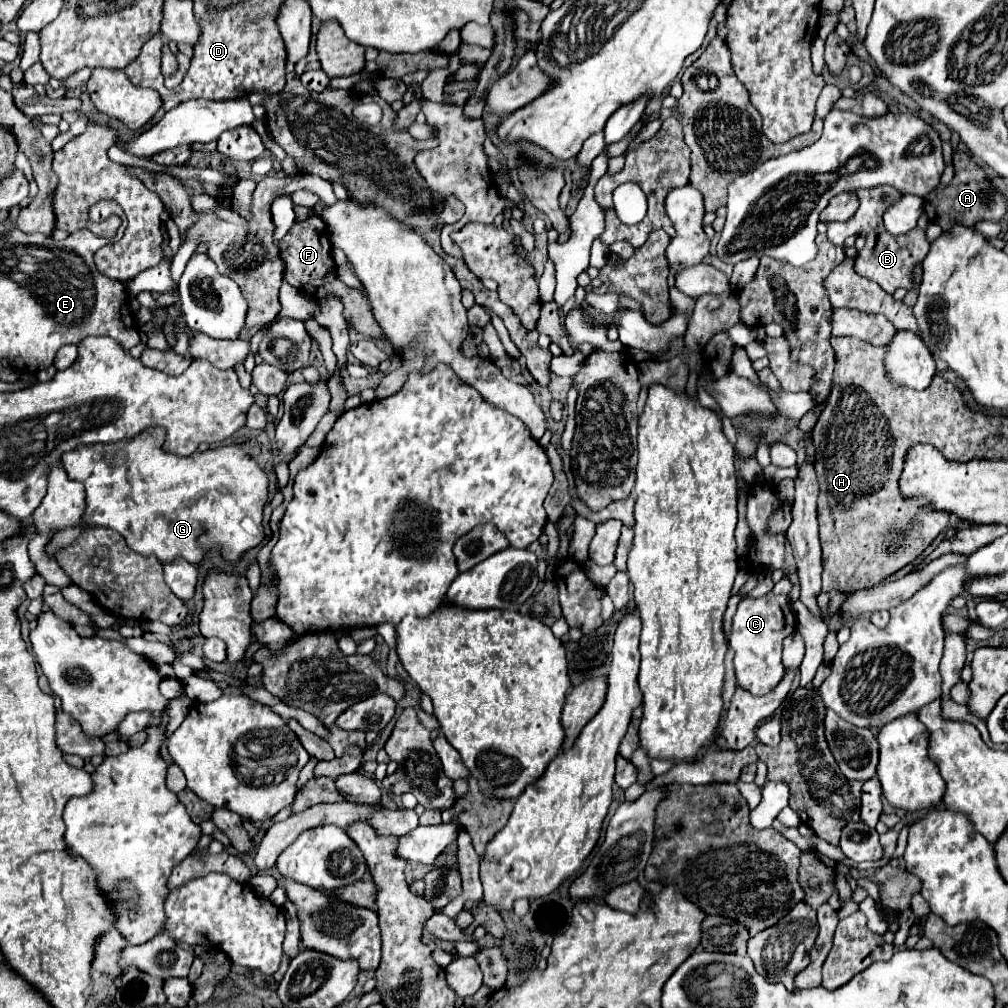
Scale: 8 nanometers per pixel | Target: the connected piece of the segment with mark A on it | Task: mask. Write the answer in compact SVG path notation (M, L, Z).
M955 151L953 155L955 177L949 185L939 185L929 197L925 197L925 211L929 213L929 221L943 227L943 231L953 229L955 225L973 227L977 221L999 221L1005 215L1005 199L993 191L987 183L983 169L965 153Z

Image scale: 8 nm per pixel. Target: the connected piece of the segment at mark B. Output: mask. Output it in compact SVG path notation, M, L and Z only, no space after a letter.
M881 185L877 189L857 189L855 193L857 193L857 199L859 199L857 213L849 221L843 221L843 223L841 221L831 221L831 223L827 223L827 237L829 237L829 241L835 243L835 245L843 245L843 241L847 237L863 235L865 237L865 247L863 247L863 251L855 259L855 271L859 275L879 283L881 289L885 289L887 293L893 293L897 287L911 289L911 285L913 285L911 271L929 253L929 243L925 239L925 231L915 227L909 233L893 237L885 229L885 225L883 225L883 211L891 203L897 203L901 199L901 193L897 193L897 189L893 189L889 185Z

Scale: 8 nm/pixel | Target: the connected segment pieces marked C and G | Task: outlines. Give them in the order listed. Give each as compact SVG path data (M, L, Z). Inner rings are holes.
M767 593L757 599L743 599L733 615L733 631L729 637L729 647L735 653L735 675L737 685L753 695L765 695L773 691L781 677L785 677L785 665L781 663L781 649L785 637L795 631L795 619L787 597Z
M151 429L149 433L143 433L143 435L137 435L133 437L131 441L117 441L113 445L103 445L103 443L97 443L97 445L81 445L77 451L71 451L71 453L65 453L63 455L63 467L67 471L67 475L73 479L73 481L81 481L85 485L85 491L87 491L87 507L85 507L85 523L87 525L103 525L103 527L109 527L109 529L115 529L117 533L121 533L127 541L127 545L141 553L141 555L155 555L159 561L173 561L175 557L183 557L185 561L189 563L199 563L203 559L203 551L209 549L209 547L221 547L221 553L225 559L229 561L237 561L247 549L259 545L265 537L263 533L263 505L267 501L267 487L269 487L269 481L267 481L267 475L259 469L257 461L253 461L245 451L241 451L237 445L227 445L227 447L219 447L219 449L205 449L205 451L195 451L193 455L189 457L177 457L177 455L171 455L171 453L165 453L161 449L163 445L163 433L161 429Z

